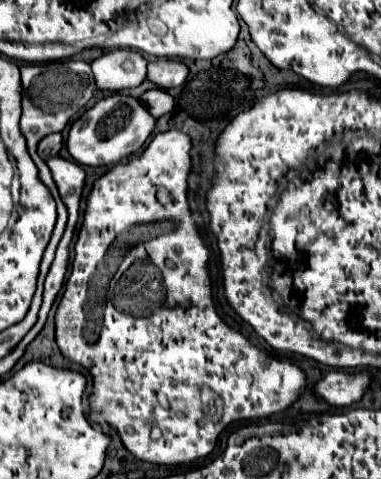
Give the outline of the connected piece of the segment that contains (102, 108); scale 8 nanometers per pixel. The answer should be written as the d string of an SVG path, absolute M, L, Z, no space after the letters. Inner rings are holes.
M115 94L99 100L71 124L67 150L81 166L111 166L141 150L153 128L155 118L149 116L147 108L137 98Z

